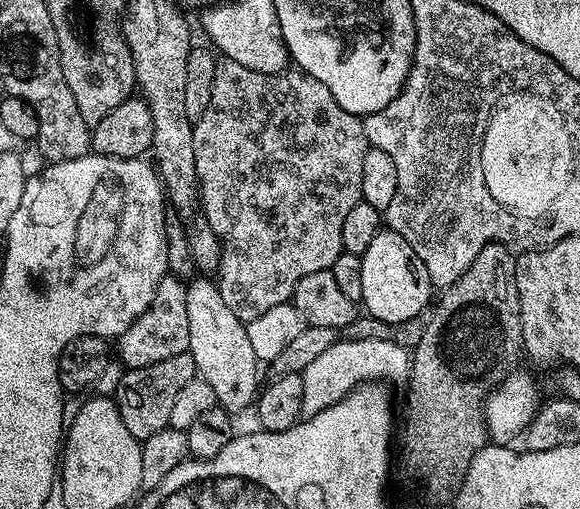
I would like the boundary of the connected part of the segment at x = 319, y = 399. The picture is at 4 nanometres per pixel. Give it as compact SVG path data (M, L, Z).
M335 340L332 344L332 348L327 348L324 353L322 353L319 358L312 360L312 364L308 364L308 368L304 368L301 372L302 379L304 380L304 404L302 405L303 415L309 416L315 414L316 412L324 412L324 408L328 408L332 404L339 402L344 396L348 396L348 392L352 392L356 387L363 384L374 384L379 380L384 380L380 378L402 378L405 379L410 373L410 367L412 365L412 354L409 349L400 347L399 344L392 344L391 341L387 340Z

